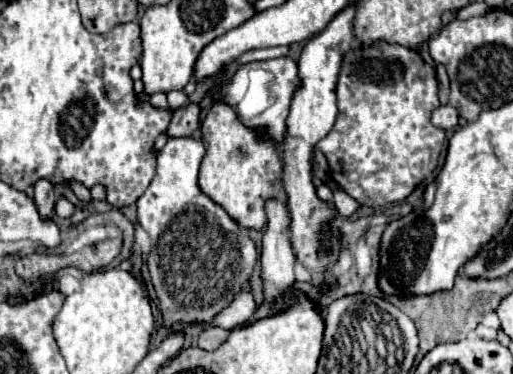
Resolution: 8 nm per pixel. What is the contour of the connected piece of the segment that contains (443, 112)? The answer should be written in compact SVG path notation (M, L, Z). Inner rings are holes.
M441 105L441 107L437 107L433 111L431 121L433 121L433 125L437 125L441 129L453 129L457 125L457 121L459 121L459 113L451 105Z

